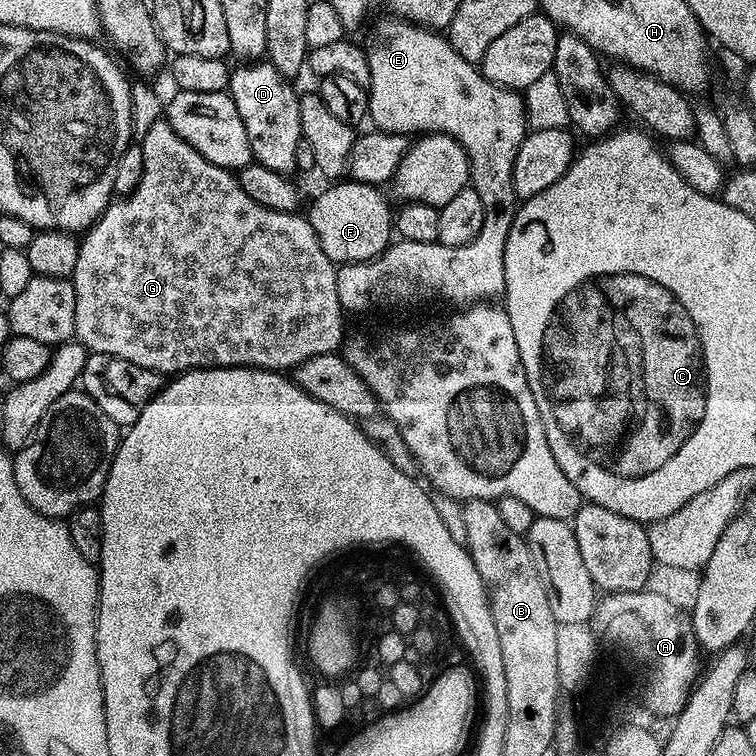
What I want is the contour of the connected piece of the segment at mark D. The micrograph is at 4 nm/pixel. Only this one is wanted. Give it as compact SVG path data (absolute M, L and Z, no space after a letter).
M244 62L231 69L226 89L238 106L238 118L246 126L246 138L250 138L252 159L283 176L295 173L296 151L302 139L300 96L291 88L289 77L283 76L274 65L267 62Z

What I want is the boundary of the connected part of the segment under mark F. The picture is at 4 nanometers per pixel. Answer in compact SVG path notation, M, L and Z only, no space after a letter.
M349 179L348 184L345 182L332 182L327 185L325 192L320 192L312 200L312 205L306 211L306 218L310 222L310 226L314 230L314 234L318 234L318 242L322 242L322 250L326 250L326 258L330 258L333 264L339 266L342 264L361 264L363 260L374 260L385 255L384 252L388 248L388 243L394 240L394 208L388 205L388 200L383 196L381 189L375 184L359 184L357 180Z

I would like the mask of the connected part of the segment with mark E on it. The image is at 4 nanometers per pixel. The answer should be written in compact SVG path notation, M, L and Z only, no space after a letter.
M391 14L385 15L385 20L380 20L372 28L372 37L366 43L366 51L368 54L368 61L370 62L370 82L367 84L368 90L368 115L367 119L372 120L371 127L373 129L380 129L381 132L389 132L392 135L402 135L411 137L411 132L415 134L439 134L442 136L452 136L459 144L466 150L468 155L468 168L470 171L470 187L478 190L478 198L482 198L482 206L484 207L484 217L482 218L482 230L480 231L480 240L483 243L496 244L496 246L503 246L506 238L510 234L510 226L516 217L516 210L518 207L518 197L514 190L514 158L518 158L518 150L522 146L525 136L528 135L530 129L528 126L528 115L524 109L524 97L519 91L511 88L503 88L494 82L490 82L484 73L480 71L479 67L471 64L466 58L455 50L454 46L448 40L447 35L441 34L439 31L433 30L429 27L421 27L419 24L412 23L409 20L402 20L398 16Z

